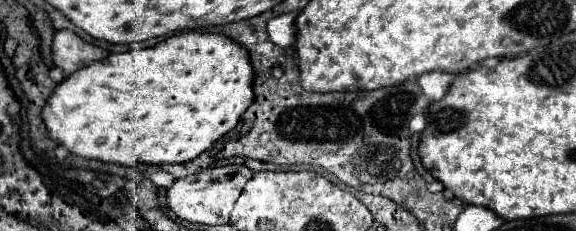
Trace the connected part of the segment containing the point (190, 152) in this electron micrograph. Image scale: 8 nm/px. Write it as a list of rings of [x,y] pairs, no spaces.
[[[178,33],[164,41],[160,41],[154,47],[138,49],[138,51],[124,51],[124,53],[110,53],[108,57],[94,61],[76,73],[68,75],[62,83],[56,85],[52,95],[46,99],[46,105],[42,109],[42,121],[46,125],[46,133],[52,141],[66,147],[72,155],[78,157],[100,157],[100,161],[120,161],[120,165],[172,165],[172,163],[186,163],[198,157],[202,151],[206,151],[216,139],[232,131],[244,113],[248,105],[252,103],[252,65],[248,65],[248,53],[240,49],[240,45],[232,45],[226,37],[220,35],[200,35],[200,33]]]

